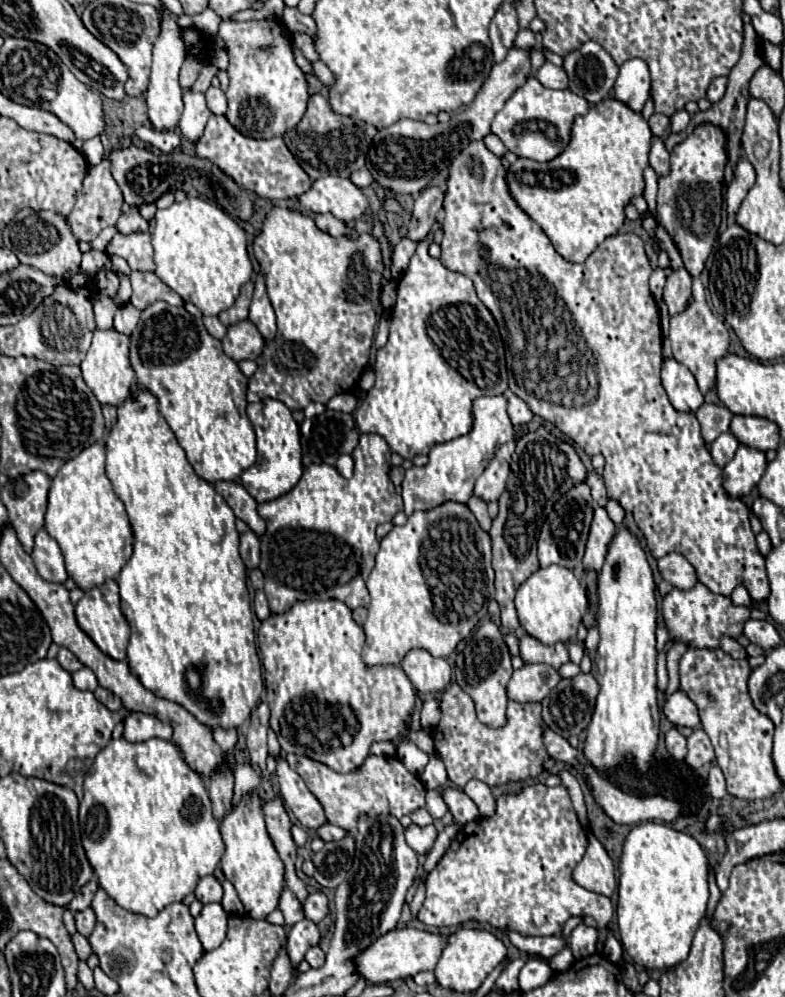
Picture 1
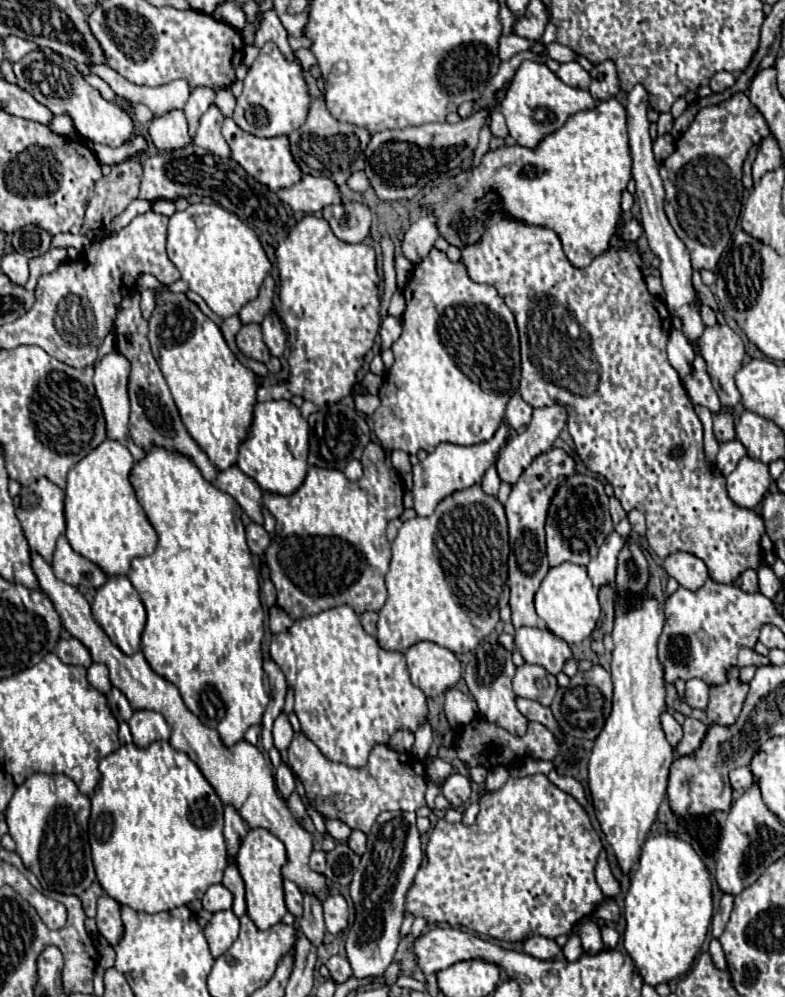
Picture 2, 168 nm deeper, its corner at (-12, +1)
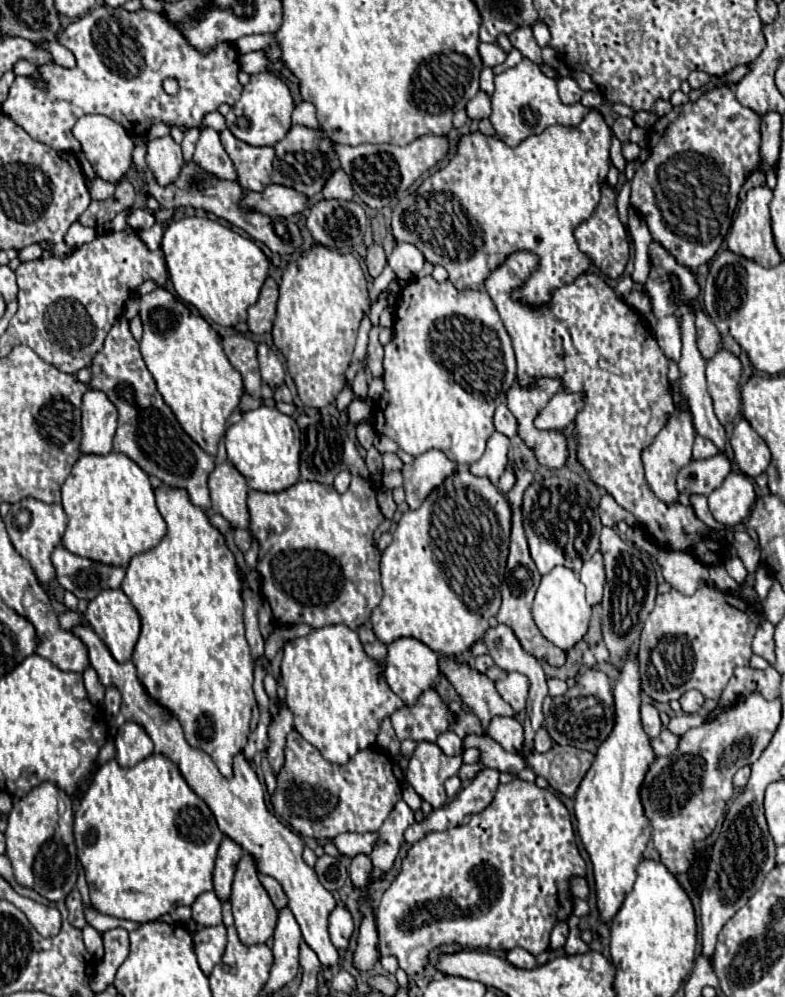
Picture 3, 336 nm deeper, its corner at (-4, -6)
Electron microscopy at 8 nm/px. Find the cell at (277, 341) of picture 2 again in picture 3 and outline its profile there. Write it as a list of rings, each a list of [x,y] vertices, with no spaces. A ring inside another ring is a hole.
[[[265,343],[257,345],[257,359],[261,365],[261,377],[263,381],[273,389],[277,385],[283,383],[283,365],[277,359],[275,351],[271,347],[267,347]]]

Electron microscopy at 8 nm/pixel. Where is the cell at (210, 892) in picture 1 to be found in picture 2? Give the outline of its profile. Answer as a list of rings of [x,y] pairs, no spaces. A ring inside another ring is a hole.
[[[215,884],[215,886],[211,886],[205,892],[203,900],[205,900],[203,908],[207,912],[215,914],[215,912],[221,912],[221,910],[229,910],[231,908],[231,902],[233,902],[233,896],[231,896],[231,892],[223,884]]]

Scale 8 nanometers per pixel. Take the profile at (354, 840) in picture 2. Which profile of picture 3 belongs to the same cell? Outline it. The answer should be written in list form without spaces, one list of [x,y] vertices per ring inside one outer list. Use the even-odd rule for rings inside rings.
[[[359,853],[359,855],[355,855],[351,859],[349,877],[351,877],[351,881],[353,881],[355,887],[359,887],[359,889],[367,887],[367,883],[369,883],[369,857],[367,855]]]

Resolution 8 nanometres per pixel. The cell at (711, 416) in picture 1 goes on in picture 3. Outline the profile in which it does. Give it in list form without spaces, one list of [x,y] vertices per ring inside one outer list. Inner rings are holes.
[[[695,437],[695,445],[693,445],[693,459],[709,459],[713,455],[717,455],[719,449],[713,441],[705,439],[705,437]]]

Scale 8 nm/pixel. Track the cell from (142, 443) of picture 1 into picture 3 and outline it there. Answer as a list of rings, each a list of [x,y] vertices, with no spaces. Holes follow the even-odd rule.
[[[161,485],[155,489],[157,509],[167,523],[167,535],[149,553],[135,555],[127,567],[121,589],[131,599],[141,617],[141,635],[133,651],[137,677],[153,699],[173,711],[189,745],[203,749],[219,767],[221,775],[231,775],[233,755],[241,753],[247,735],[253,695],[253,657],[245,639],[241,577],[225,535],[215,529],[207,513],[189,501],[181,487]]]

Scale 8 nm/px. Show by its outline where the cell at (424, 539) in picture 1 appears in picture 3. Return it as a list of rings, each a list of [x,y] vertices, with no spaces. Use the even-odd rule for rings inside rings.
[[[457,471],[443,485],[439,485],[435,491],[431,491],[431,495],[423,501],[423,505],[419,509],[403,513],[403,517],[401,517],[395,533],[393,533],[391,545],[381,555],[383,599],[381,599],[379,607],[371,615],[371,623],[373,623],[373,631],[375,631],[377,639],[381,643],[389,645],[389,643],[393,643],[393,641],[397,641],[401,637],[413,637],[413,639],[425,643],[429,649],[433,649],[439,655],[447,655],[447,657],[453,655],[455,657],[455,655],[465,653],[477,639],[481,639],[485,635],[485,631],[489,629],[487,619],[491,615],[495,615],[495,609],[499,607],[499,601],[501,601],[499,585],[501,585],[501,575],[505,573],[505,561],[507,561],[507,553],[509,553],[509,531],[511,531],[511,511],[509,511],[507,497],[503,497],[499,493],[499,489],[493,483],[489,483],[489,479],[473,477],[469,471]]]

